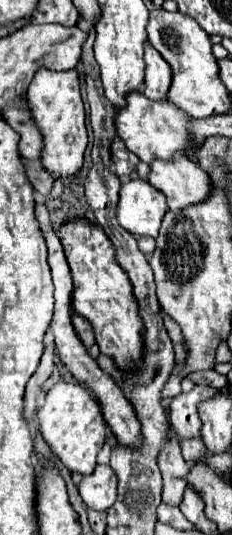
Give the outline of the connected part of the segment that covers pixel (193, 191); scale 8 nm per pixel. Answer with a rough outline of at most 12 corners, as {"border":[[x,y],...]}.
{"border":[[194,159],[154,161],[148,181],[170,211],[212,195]]}

